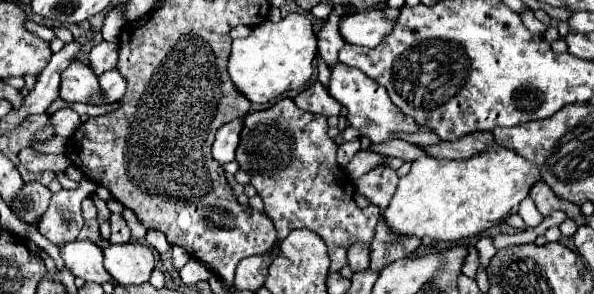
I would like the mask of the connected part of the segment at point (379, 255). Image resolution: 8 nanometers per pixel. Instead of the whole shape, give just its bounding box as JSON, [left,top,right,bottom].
[370,221,420,273]

